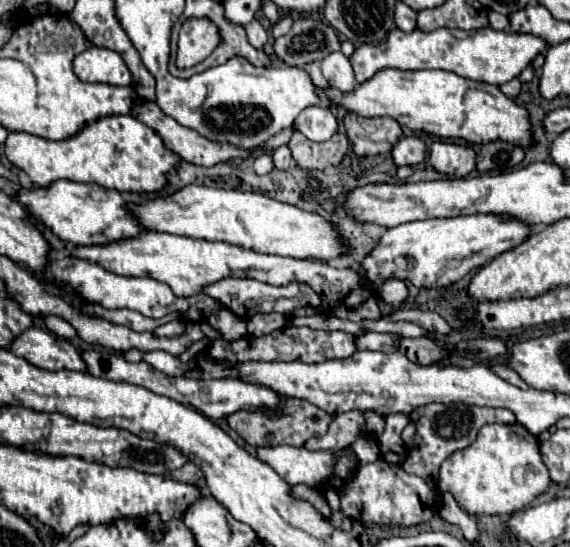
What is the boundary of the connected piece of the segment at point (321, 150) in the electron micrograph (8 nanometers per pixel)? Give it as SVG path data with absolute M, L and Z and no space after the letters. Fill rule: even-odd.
M297 129L291 135L289 149L293 151L293 159L303 169L325 169L327 165L339 165L349 149L349 139L345 133L335 133L331 139L323 143L309 141Z

